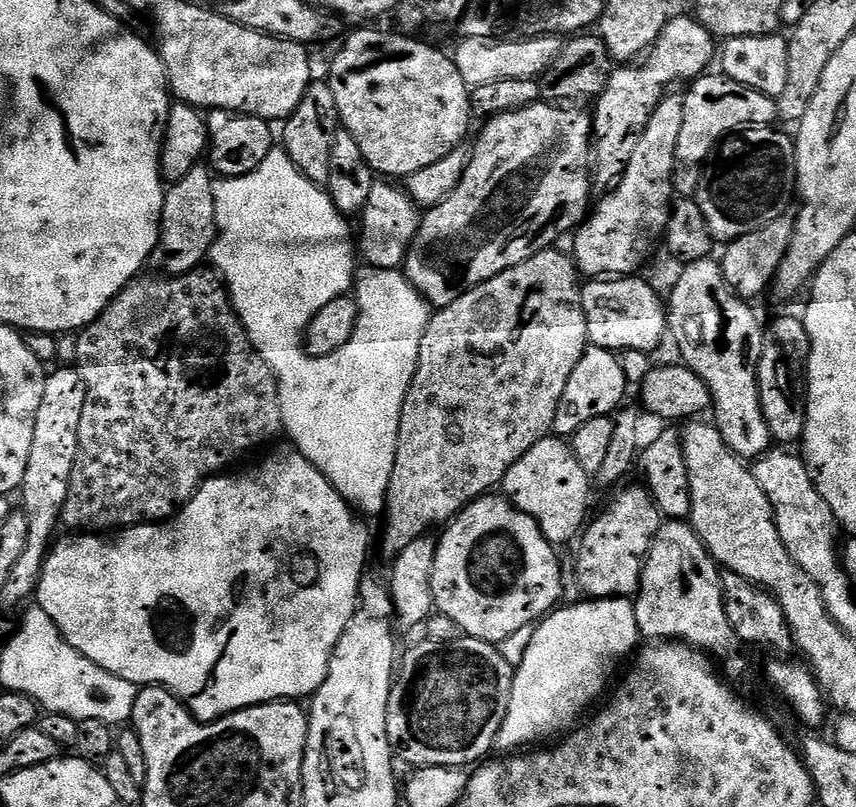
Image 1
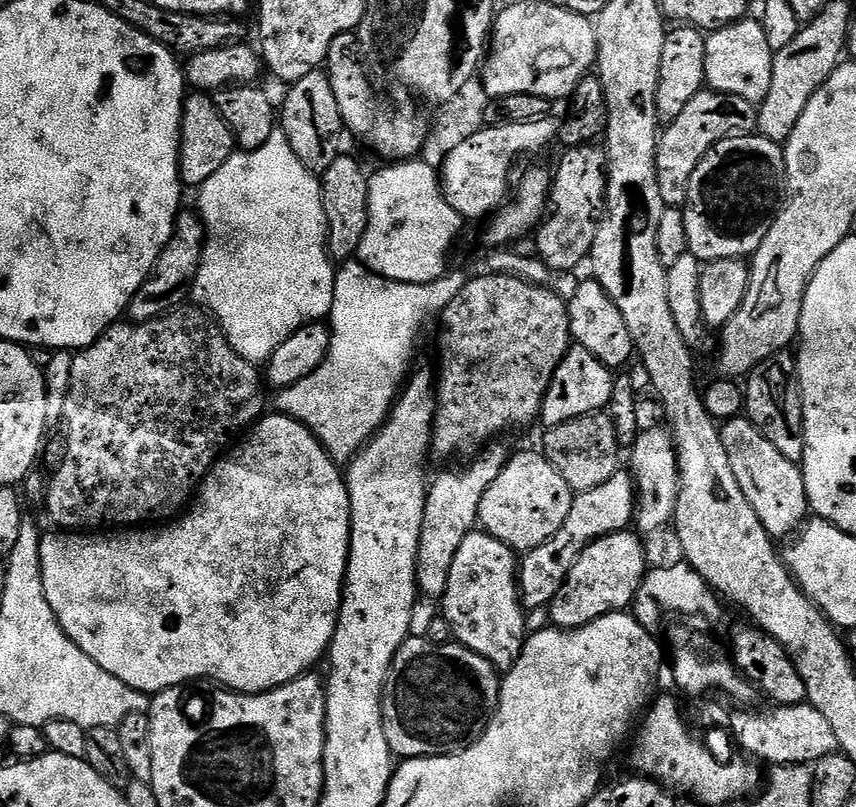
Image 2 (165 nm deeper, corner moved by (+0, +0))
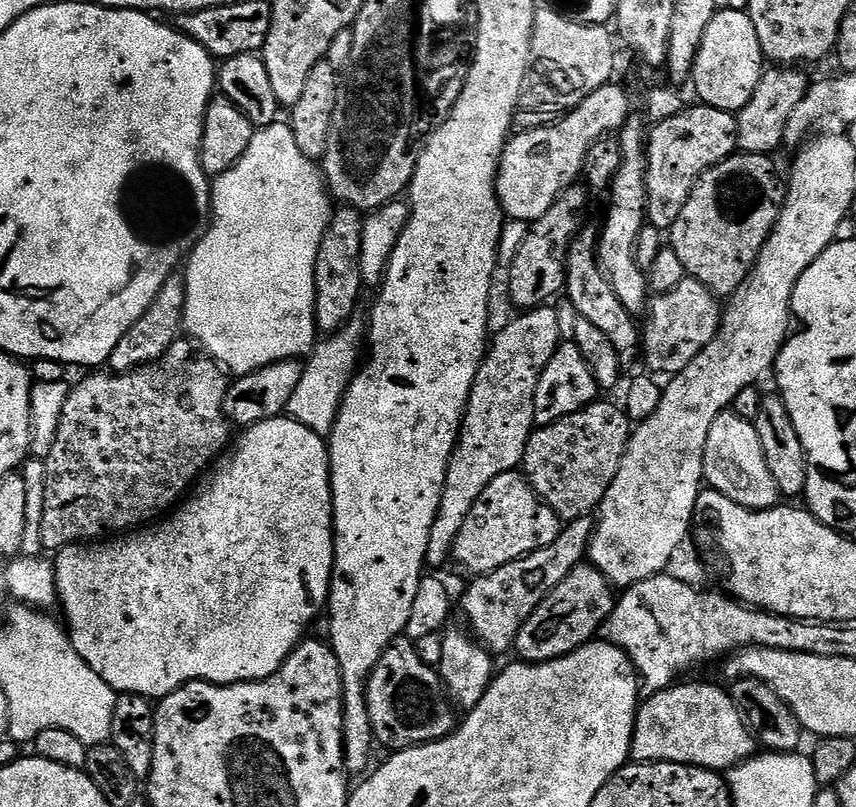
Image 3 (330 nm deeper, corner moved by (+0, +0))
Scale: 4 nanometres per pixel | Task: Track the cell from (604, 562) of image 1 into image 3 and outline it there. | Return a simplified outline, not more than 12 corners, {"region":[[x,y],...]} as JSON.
{"region":[[580,564],[514,645],[521,661],[562,658],[599,633],[617,597]]}

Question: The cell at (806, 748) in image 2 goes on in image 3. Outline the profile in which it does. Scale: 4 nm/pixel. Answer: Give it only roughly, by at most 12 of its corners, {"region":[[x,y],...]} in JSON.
{"region":[[716,684],[641,703],[631,759],[723,773],[756,738]]}

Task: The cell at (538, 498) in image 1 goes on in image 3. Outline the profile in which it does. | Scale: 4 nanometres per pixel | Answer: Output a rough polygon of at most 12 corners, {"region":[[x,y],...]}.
{"region":[[523,471],[498,474],[452,556],[487,574],[542,550],[562,521]]}

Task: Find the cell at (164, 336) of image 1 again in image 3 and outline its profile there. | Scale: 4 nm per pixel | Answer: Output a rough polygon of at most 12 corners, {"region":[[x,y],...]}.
{"region":[[181,338],[71,385],[55,554],[175,509],[229,447],[229,377]]}

